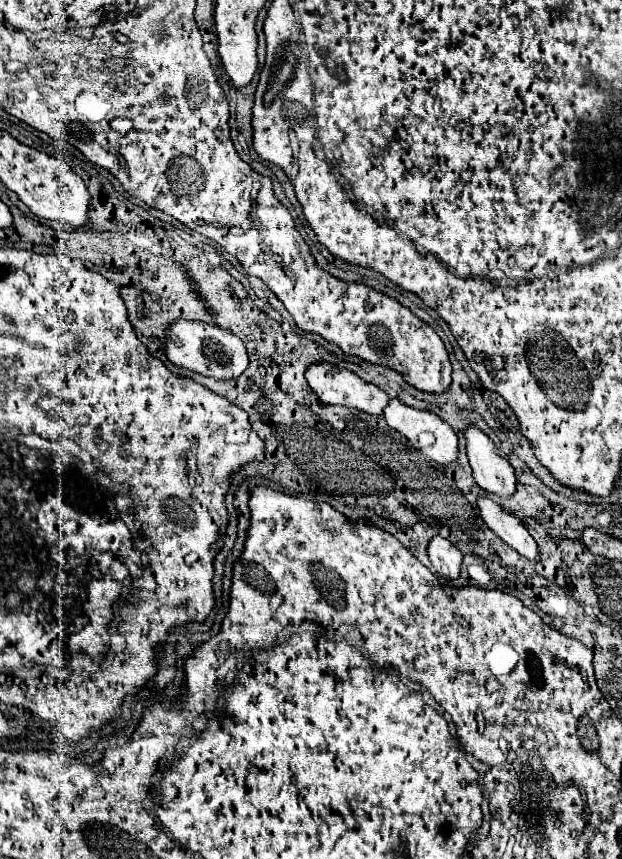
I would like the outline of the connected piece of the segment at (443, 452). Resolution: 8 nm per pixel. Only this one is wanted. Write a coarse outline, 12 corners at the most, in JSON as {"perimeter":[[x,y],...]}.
{"perimeter":[[394,399],[384,419],[440,465],[458,459],[458,437],[430,411]]}

